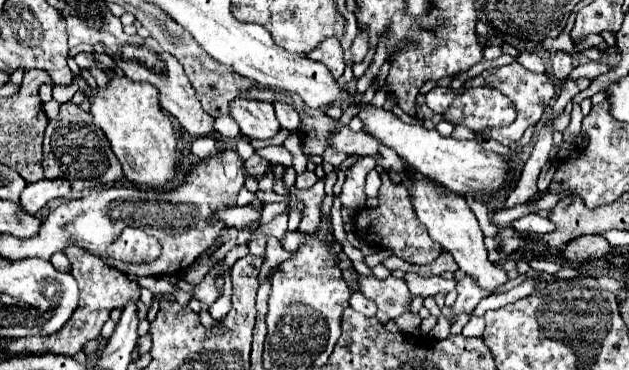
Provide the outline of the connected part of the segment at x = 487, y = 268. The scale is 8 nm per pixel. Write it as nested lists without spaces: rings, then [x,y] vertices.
[[[408,166],[408,170],[410,170],[410,178],[414,180],[414,186],[408,188],[412,194],[412,204],[418,214],[418,220],[428,228],[430,238],[434,242],[438,242],[446,252],[450,252],[454,262],[458,264],[458,268],[462,272],[466,272],[472,280],[476,280],[482,290],[494,294],[500,286],[504,286],[508,282],[508,274],[504,268],[500,268],[498,264],[488,260],[488,250],[482,240],[484,234],[478,226],[474,212],[468,208],[466,200],[462,196],[458,196],[456,192],[450,192],[450,190],[442,188],[440,184],[432,182],[430,178],[414,172],[410,166]]]

